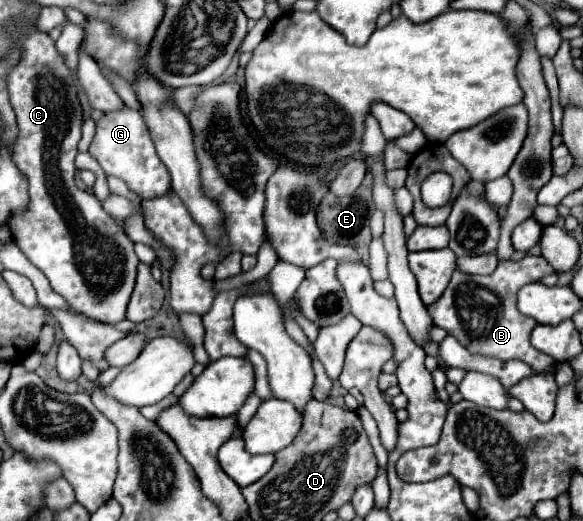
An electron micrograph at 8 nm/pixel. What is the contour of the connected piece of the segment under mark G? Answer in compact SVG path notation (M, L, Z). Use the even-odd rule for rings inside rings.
M124 108L118 112L106 112L104 118L96 122L96 134L90 144L90 154L98 160L106 174L124 180L128 188L142 200L162 196L162 192L168 192L170 188L170 174L158 158L148 128L138 110Z

